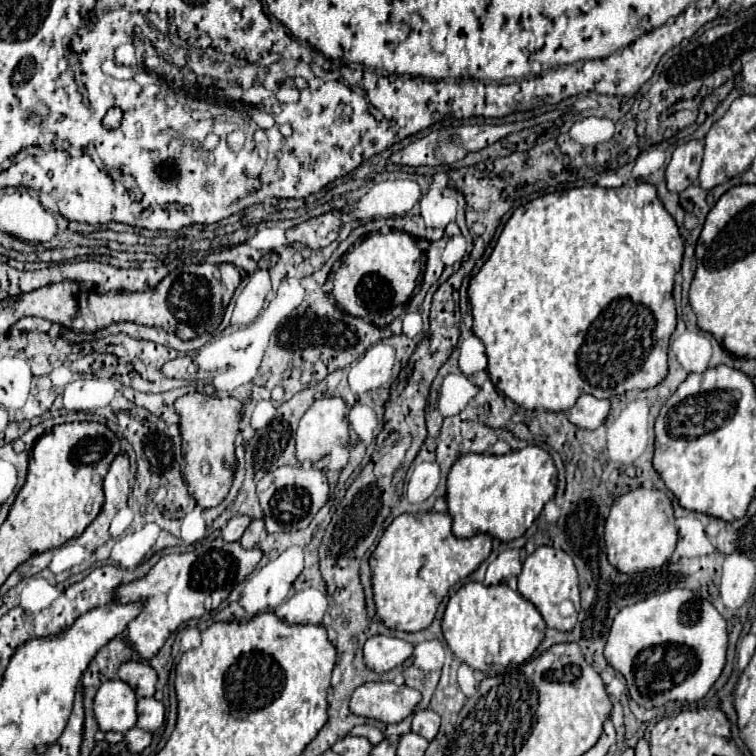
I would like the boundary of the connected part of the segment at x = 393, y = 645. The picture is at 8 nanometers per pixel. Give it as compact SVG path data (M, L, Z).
M374 635L364 645L364 661L376 673L386 673L412 657L414 645L398 637Z

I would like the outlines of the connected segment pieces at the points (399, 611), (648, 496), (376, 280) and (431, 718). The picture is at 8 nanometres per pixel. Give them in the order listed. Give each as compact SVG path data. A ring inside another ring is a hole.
M428 511L396 517L370 557L374 601L382 623L388 629L408 633L426 629L450 587L476 571L488 559L490 551L492 537L488 533L476 533L470 539L454 537L452 517L448 513Z
M638 487L634 491L628 491L612 505L612 511L606 519L604 541L610 565L622 573L638 573L644 569L662 567L674 553L678 541L672 501L664 491L658 489Z
M404 231L388 233L372 232L360 245L352 247L342 265L332 275L332 295L346 313L370 321L390 315L392 309L406 303L416 287L424 255L416 245L416 239Z
M426 709L426 711L416 711L414 719L412 719L412 731L422 735L424 739L432 741L436 737L440 729L440 717L438 713L434 713L432 709Z

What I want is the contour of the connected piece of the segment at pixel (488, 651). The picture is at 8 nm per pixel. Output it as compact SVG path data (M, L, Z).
M466 583L446 603L442 633L450 651L460 661L488 673L490 665L518 667L528 661L544 639L546 623L538 609L506 583L492 587L484 583Z

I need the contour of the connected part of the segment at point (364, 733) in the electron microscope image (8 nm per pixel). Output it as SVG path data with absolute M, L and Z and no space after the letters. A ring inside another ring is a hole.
M365 723L362 725L356 725L352 731L350 731L350 735L358 735L358 737L366 737L372 745L378 745L382 739L384 739L384 735L380 733L380 729L374 727L374 725Z

